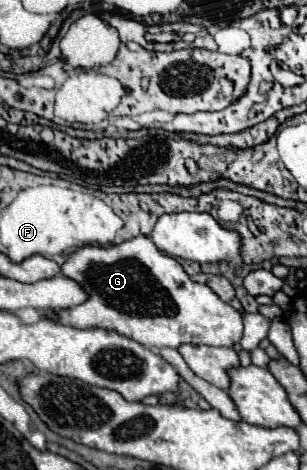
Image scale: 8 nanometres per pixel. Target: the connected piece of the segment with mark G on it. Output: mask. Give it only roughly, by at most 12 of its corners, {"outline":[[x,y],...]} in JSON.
{"outline":[[146,236],[62,264],[54,314],[146,348],[234,346],[242,314]]}

